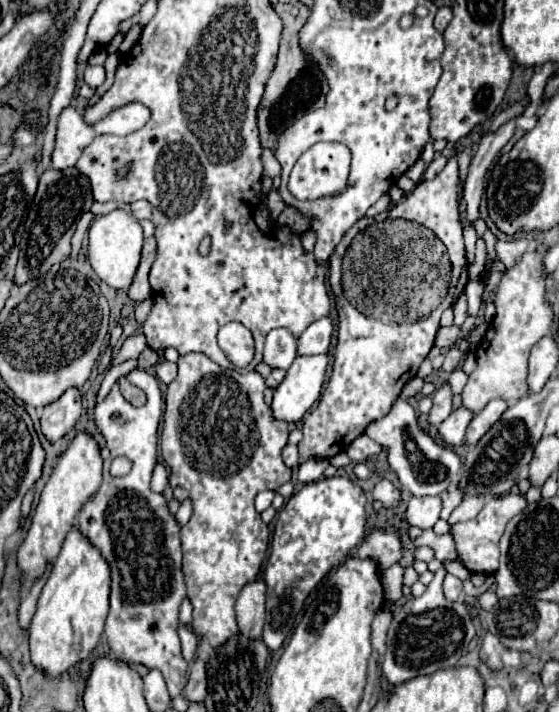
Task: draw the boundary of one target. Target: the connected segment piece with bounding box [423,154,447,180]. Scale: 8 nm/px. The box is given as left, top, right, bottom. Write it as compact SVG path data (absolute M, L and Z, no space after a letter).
M437 154L437 156L435 156L435 160L427 166L427 170L425 170L423 178L425 178L425 180L433 180L433 178L435 178L443 168L445 168L445 164L447 164L447 158L445 158L443 154Z

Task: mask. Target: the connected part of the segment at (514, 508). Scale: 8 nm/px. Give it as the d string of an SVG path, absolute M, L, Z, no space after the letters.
M507 494L503 498L491 498L473 520L459 522L453 526L453 538L455 538L457 550L459 550L461 562L469 572L493 574L499 568L499 540L505 532L507 522L515 514L519 514L525 506L527 506L527 502L521 494Z

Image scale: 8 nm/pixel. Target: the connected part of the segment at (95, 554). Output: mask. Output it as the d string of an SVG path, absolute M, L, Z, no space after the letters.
M73 528L67 534L57 560L53 562L53 570L43 586L37 612L31 620L29 652L31 664L39 672L51 678L61 678L69 668L93 654L101 640L109 612L109 586L109 564L101 552L93 548L77 528Z

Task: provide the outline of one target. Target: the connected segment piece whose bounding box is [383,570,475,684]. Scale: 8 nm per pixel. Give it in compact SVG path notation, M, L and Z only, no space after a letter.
M437 570L425 594L407 600L397 614L387 634L387 652L383 660L383 676L391 684L403 684L411 678L433 674L443 668L453 668L457 660L467 654L467 646L475 636L475 626L463 602L449 602L443 596L441 582L445 570Z

